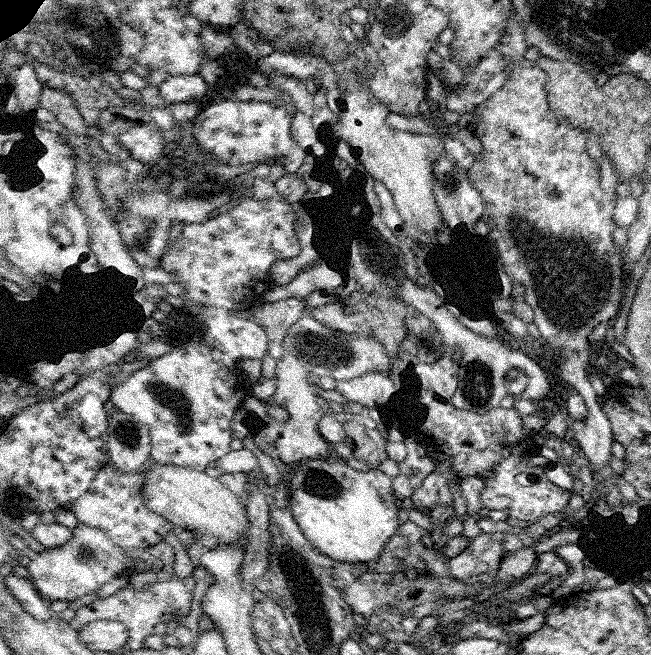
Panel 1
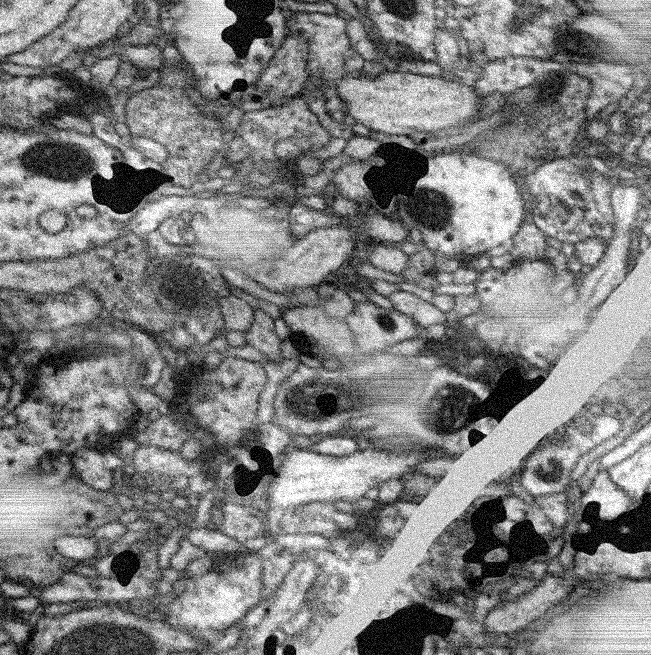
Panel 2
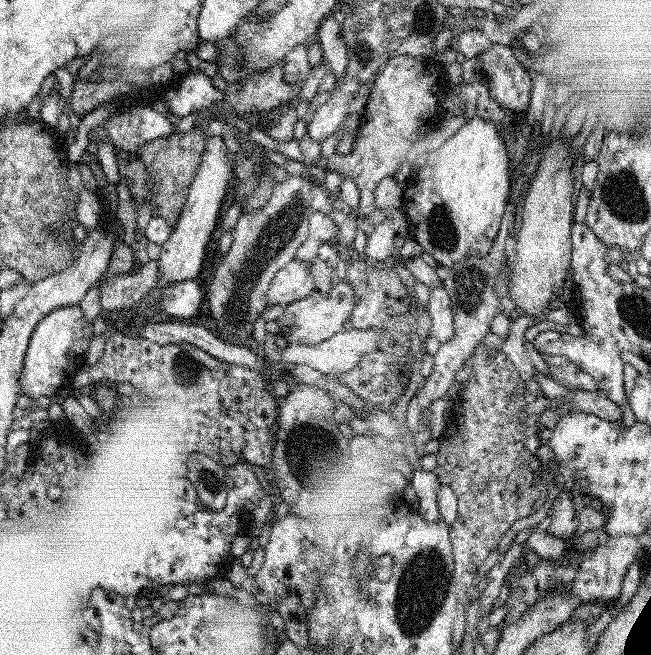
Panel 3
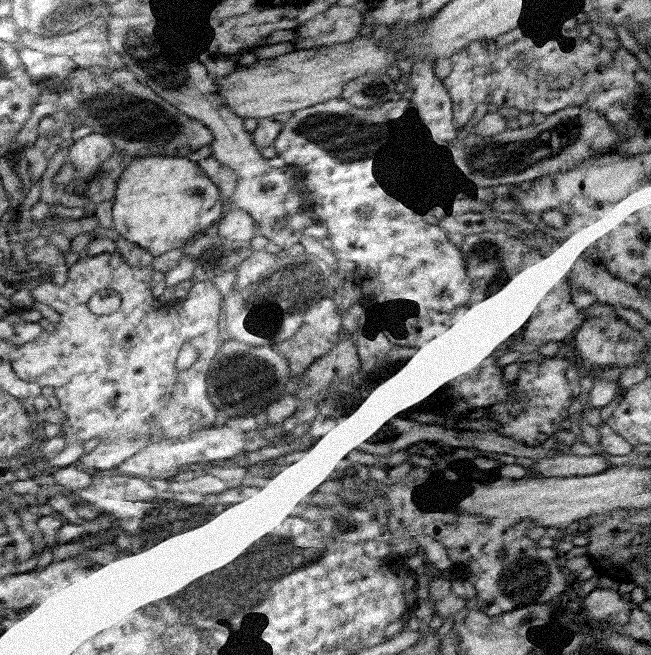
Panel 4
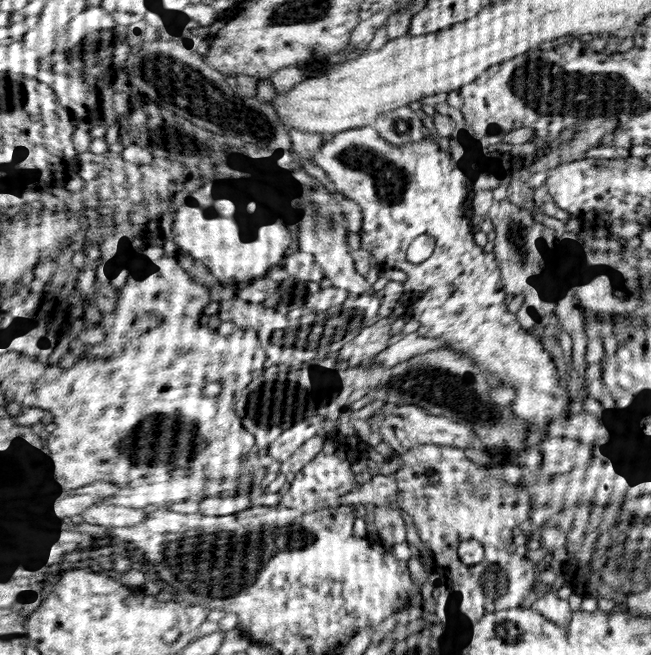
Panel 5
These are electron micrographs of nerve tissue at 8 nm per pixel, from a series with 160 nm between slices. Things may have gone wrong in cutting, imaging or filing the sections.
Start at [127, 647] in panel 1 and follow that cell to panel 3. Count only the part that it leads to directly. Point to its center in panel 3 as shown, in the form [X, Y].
[616, 317]

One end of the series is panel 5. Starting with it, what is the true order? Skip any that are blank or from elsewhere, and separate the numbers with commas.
5, 4, 1, 2, 3

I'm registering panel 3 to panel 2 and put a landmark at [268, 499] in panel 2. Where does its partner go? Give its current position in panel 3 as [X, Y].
[134, 342]

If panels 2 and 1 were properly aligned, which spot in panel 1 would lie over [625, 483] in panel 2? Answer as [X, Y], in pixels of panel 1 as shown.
[593, 445]

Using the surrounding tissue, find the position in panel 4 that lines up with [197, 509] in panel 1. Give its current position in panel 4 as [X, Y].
[243, 88]

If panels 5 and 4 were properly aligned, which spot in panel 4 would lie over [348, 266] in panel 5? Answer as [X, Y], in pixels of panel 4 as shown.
[285, 221]

